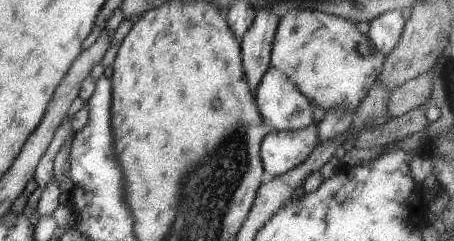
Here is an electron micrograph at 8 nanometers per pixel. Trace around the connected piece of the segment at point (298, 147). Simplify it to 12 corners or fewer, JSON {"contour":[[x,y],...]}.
{"contour":[[317,122],[269,129],[259,146],[262,183],[299,165]]}

